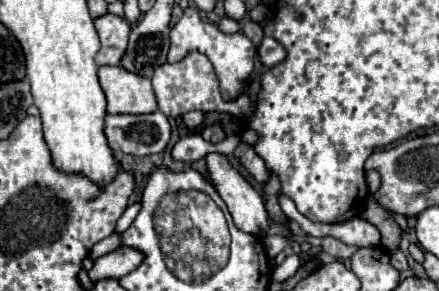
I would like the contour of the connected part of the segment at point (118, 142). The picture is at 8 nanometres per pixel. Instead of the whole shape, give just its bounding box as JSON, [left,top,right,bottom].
[104,110,170,156]

